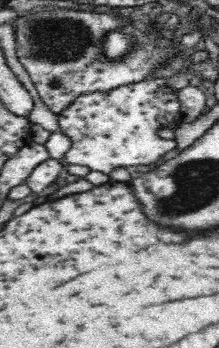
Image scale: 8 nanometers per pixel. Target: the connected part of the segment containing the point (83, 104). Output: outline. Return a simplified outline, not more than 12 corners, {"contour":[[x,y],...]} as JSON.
{"contour":[[162,77],[86,93],[58,117],[69,165],[110,174],[177,147]]}

